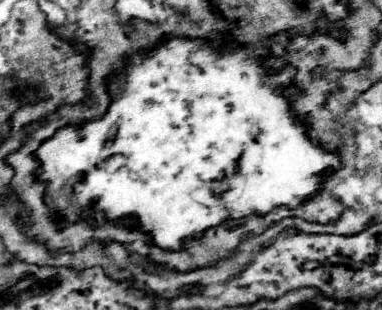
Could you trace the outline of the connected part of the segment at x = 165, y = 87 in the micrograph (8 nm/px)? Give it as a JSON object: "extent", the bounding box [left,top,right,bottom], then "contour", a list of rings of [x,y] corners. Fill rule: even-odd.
{"extent":[37,38,339,250],"contour":[[[173,38],[169,44],[159,46],[159,50],[153,50],[149,60],[143,60],[143,66],[139,66],[139,74],[135,78],[129,78],[129,90],[125,92],[117,92],[113,96],[113,102],[107,110],[107,114],[99,120],[99,122],[89,122],[83,128],[71,126],[71,128],[63,128],[59,130],[53,138],[45,140],[41,144],[41,148],[37,150],[37,156],[43,160],[43,180],[49,184],[45,202],[51,212],[65,222],[75,222],[80,214],[81,208],[85,206],[93,206],[95,208],[95,216],[99,220],[103,218],[119,218],[123,214],[133,214],[139,218],[139,226],[143,232],[151,232],[155,238],[155,244],[167,250],[179,250],[183,238],[187,236],[197,236],[201,234],[205,228],[215,226],[219,222],[223,222],[229,216],[235,218],[243,218],[251,212],[259,212],[265,214],[267,210],[271,210],[273,206],[289,206],[295,208],[299,206],[307,196],[313,196],[315,192],[319,192],[319,172],[327,170],[327,166],[331,162],[335,162],[335,166],[339,166],[339,156],[337,154],[329,154],[323,152],[323,148],[317,148],[311,144],[311,140],[305,136],[305,128],[301,128],[291,110],[289,110],[289,102],[281,96],[273,96],[273,90],[285,82],[291,82],[293,78],[293,68],[283,70],[279,76],[269,76],[265,78],[261,74],[261,70],[257,68],[257,62],[253,62],[253,48],[251,46],[239,46],[235,52],[225,52],[225,54],[217,54],[215,50],[207,48],[201,40],[185,40],[185,38]],[[191,193],[198,193],[197,201],[206,202],[199,204],[193,200]]]}

